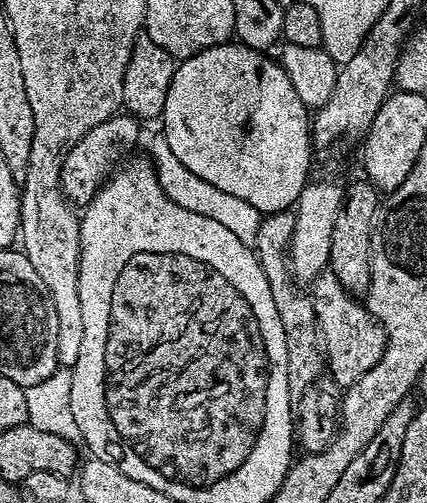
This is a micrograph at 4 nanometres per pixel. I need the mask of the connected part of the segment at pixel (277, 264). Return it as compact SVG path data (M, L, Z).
M274 211L266 214L259 225L259 233L255 244L255 254L261 263L263 273L269 282L271 297L275 301L275 309L281 318L287 341L287 381L290 396L299 397L314 386L321 371L326 370L325 357L321 341L317 333L317 314L313 308L313 300L305 295L300 286L287 274L287 248L289 239L295 229L296 214L289 211Z

